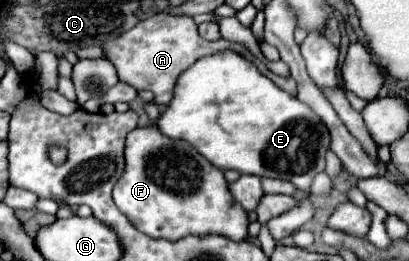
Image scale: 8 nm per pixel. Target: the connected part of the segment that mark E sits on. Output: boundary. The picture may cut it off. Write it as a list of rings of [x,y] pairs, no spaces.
[[[218,52],[192,64],[180,76],[174,98],[158,120],[158,128],[170,138],[182,138],[190,142],[200,154],[206,156],[208,162],[220,170],[232,168],[240,174],[288,180],[306,194],[314,176],[324,170],[326,152],[330,150],[330,132],[326,124],[312,112],[312,108],[308,108],[308,104],[300,102],[296,96],[290,96],[286,90],[278,88],[272,80],[260,74],[252,62],[236,56],[236,52]]]

